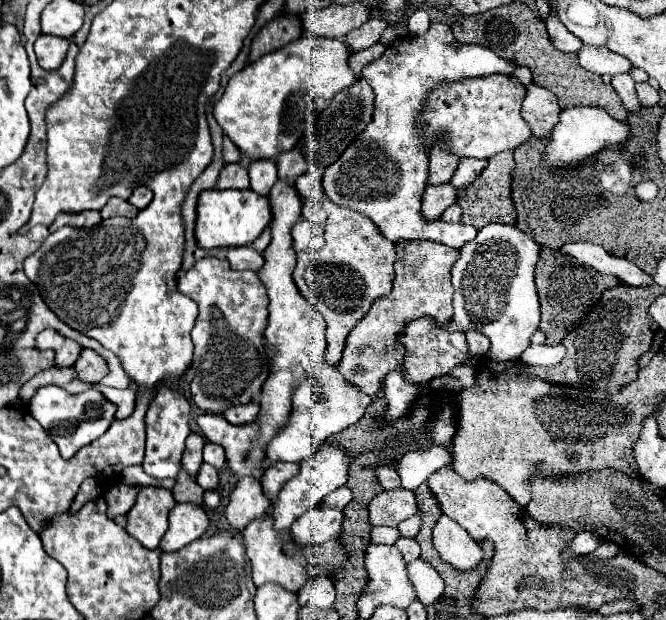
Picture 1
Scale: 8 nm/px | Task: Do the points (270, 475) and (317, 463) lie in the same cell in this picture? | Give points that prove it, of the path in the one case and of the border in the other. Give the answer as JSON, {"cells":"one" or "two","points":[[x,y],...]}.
{"cells":"two","points":[[272,504],[275,503],[282,486],[301,470],[301,463]]}

